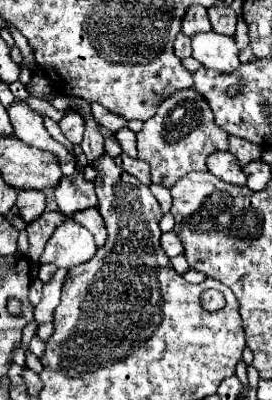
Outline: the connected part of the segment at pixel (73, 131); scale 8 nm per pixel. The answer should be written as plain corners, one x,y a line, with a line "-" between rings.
69,111
61,123
59,123
63,135
73,143
73,145
79,145
81,143
81,137
83,137
83,131
85,131
85,123
83,123
83,117
75,111

